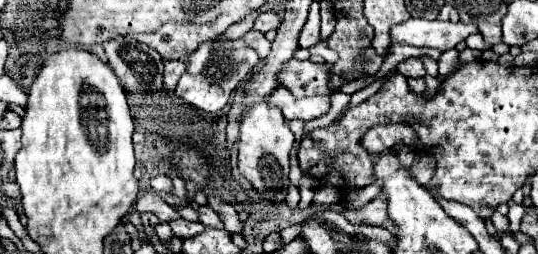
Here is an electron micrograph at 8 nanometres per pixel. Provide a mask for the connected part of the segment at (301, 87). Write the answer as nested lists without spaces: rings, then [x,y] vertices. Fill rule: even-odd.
[[[291,59],[283,63],[277,73],[277,83],[285,85],[295,97],[311,97],[311,95],[331,95],[333,89],[327,87],[331,77],[331,65],[317,65],[313,61]]]

